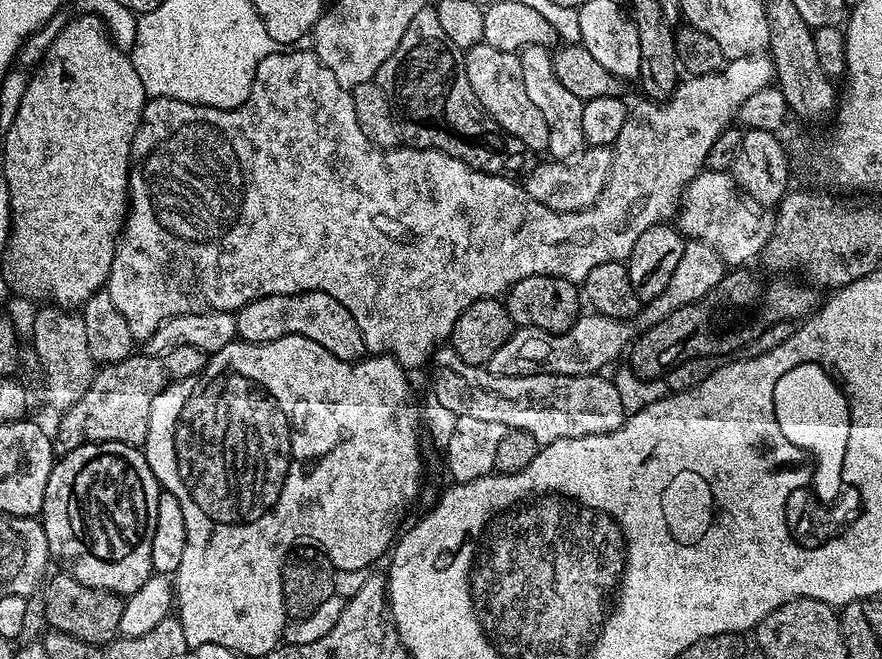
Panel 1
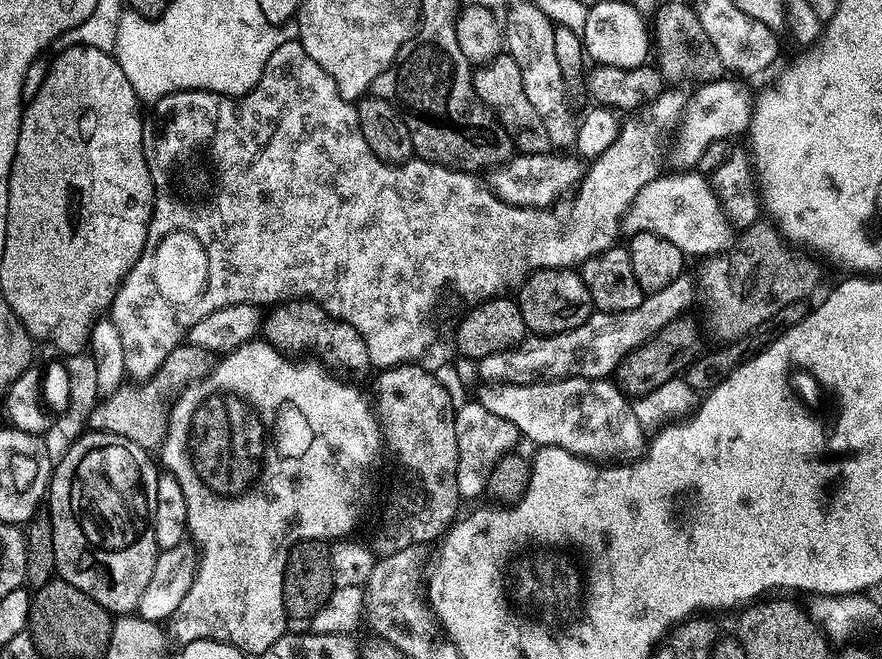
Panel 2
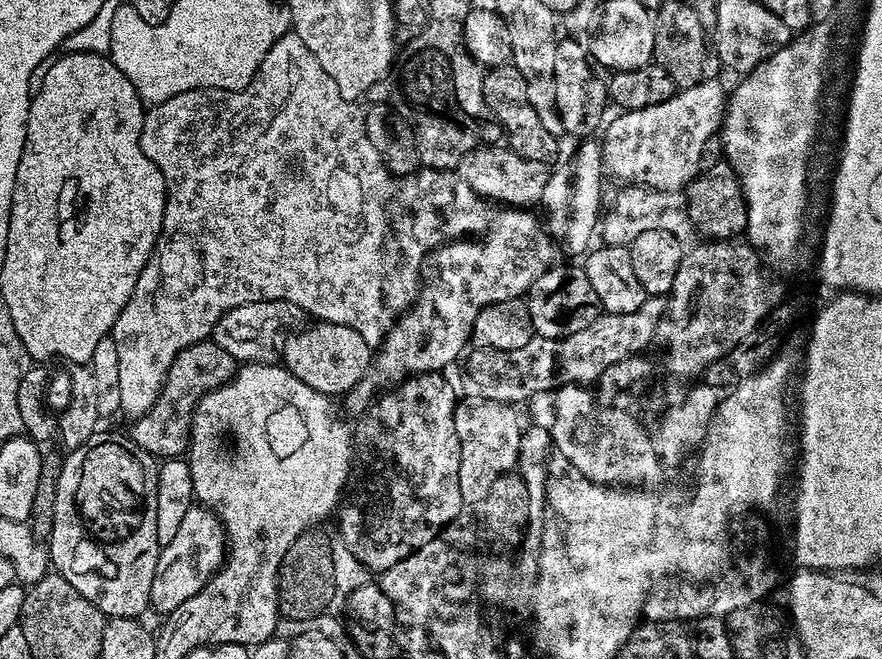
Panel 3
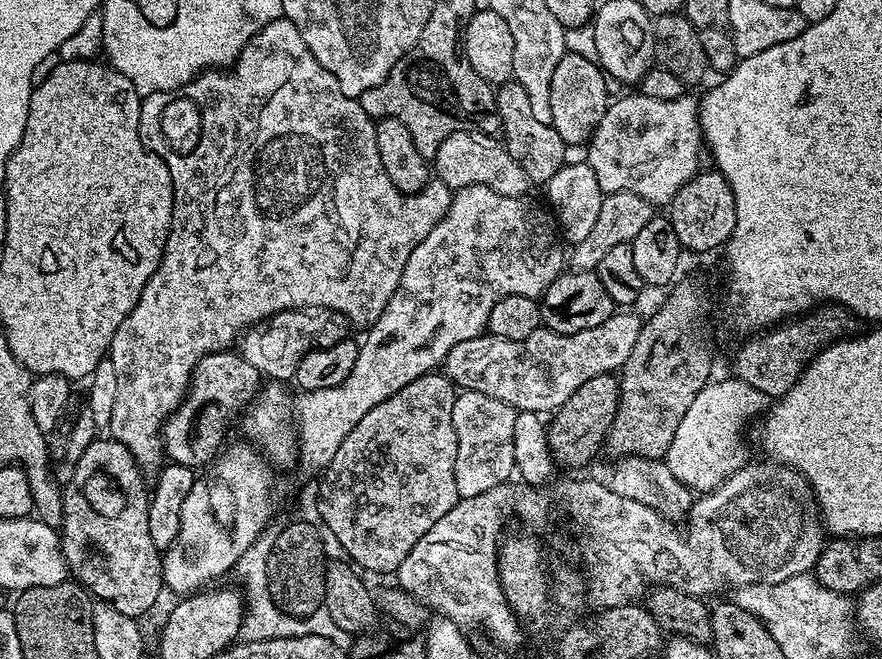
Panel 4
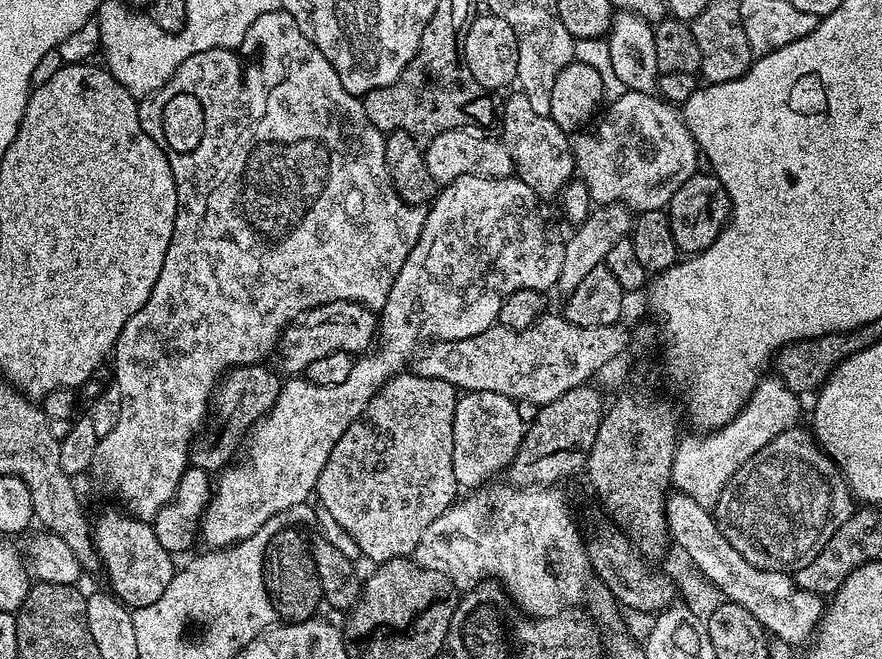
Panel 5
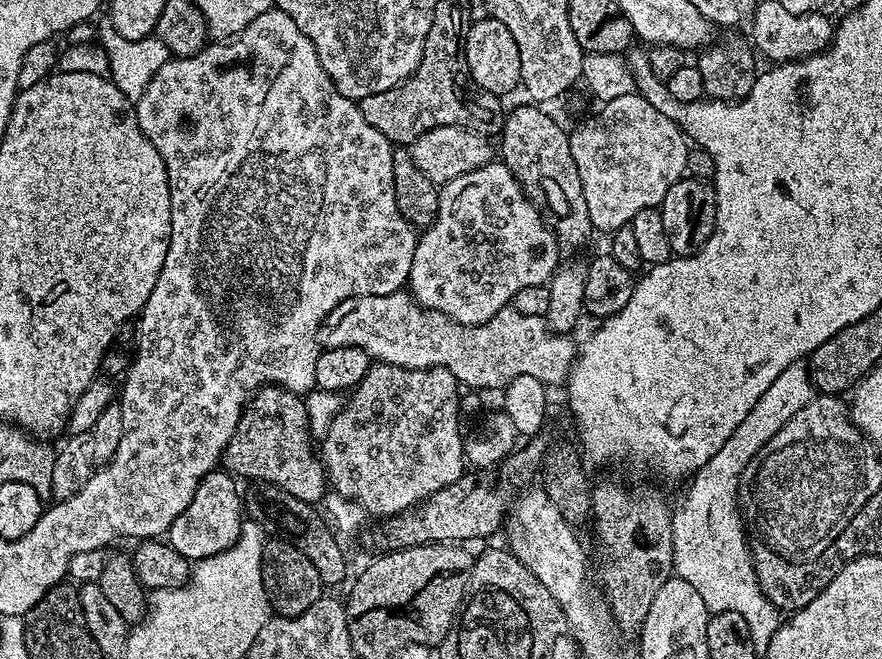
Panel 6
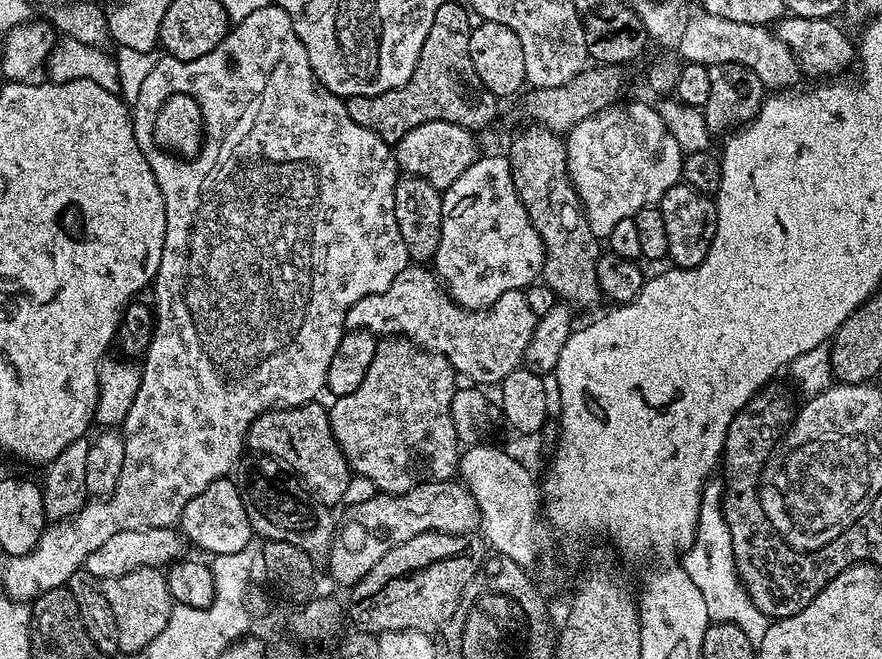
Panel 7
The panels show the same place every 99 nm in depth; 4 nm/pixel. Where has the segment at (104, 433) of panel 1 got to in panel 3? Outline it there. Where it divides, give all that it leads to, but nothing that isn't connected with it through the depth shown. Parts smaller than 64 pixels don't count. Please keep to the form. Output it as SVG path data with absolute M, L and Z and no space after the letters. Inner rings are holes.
M210 338L183 348L174 358L154 404L131 421L130 435L133 442L154 458L179 457L188 447L188 431L196 403L201 396L221 388L227 380L231 380L236 375L237 367L238 361Z

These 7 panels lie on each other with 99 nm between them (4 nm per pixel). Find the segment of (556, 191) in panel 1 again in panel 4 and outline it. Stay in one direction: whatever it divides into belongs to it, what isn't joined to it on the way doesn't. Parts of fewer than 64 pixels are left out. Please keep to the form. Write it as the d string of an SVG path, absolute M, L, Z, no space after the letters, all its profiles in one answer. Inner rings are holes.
M469 130L466 132L455 132L450 134L438 146L434 157L435 175L444 184L453 190L459 190L466 186L490 186L490 190L498 190L500 194L507 196L523 196L530 188L530 181L526 170L504 147L503 143L495 135L479 130Z

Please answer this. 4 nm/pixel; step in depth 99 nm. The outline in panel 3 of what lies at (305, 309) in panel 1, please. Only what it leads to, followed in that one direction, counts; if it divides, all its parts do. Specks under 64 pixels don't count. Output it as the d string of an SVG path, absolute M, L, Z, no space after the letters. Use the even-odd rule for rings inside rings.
M316 322L313 325L313 328L304 326L283 337L283 367L287 368L290 374L294 374L294 378L306 382L306 386L318 390L323 396L343 398L369 373L374 359L373 345L368 344L366 338L358 334L358 330L350 330L350 326L323 322Z

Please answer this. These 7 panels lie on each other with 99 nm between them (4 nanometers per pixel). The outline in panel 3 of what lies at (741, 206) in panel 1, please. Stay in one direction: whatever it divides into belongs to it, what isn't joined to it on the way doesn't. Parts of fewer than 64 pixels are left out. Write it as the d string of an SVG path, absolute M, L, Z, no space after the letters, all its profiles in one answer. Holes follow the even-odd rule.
M634 184L631 186L621 187L621 192L617 194L607 205L606 211L603 213L602 219L599 221L598 236L604 244L622 244L631 246L634 238L638 238L638 234L643 234L645 230L666 230L670 234L681 238L687 238L692 232L694 221L688 216L688 198L683 191L663 192L657 188L646 188L642 184Z

